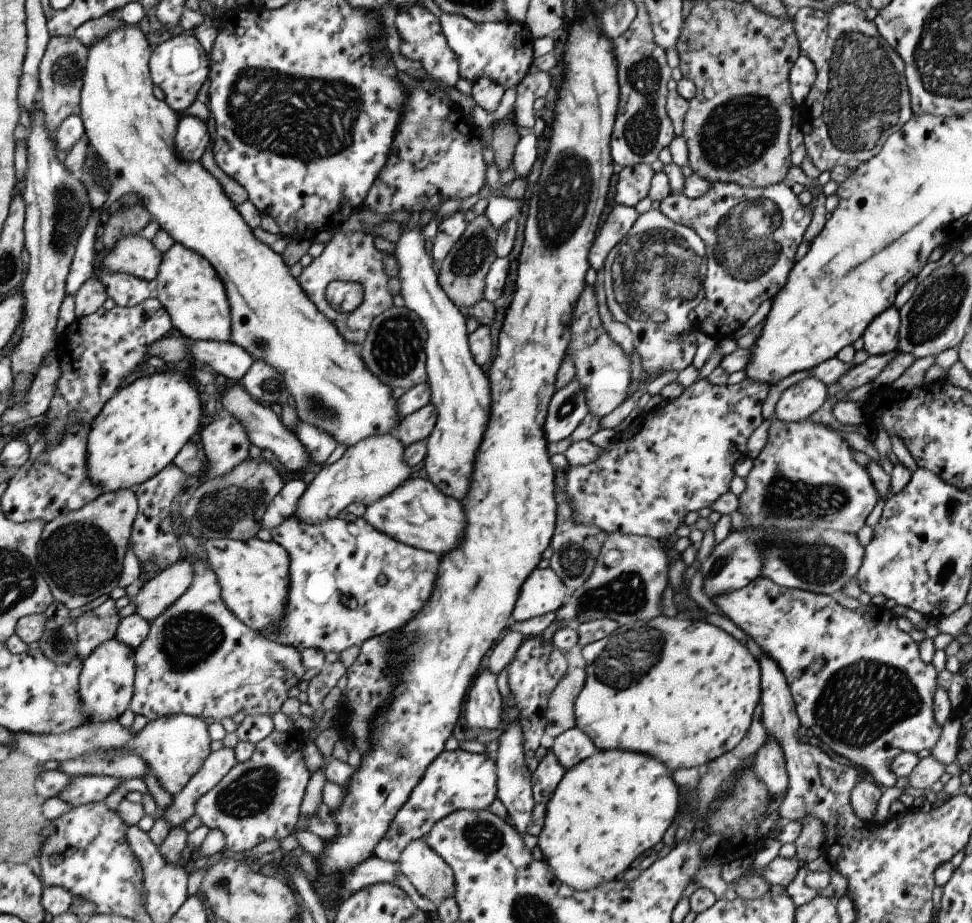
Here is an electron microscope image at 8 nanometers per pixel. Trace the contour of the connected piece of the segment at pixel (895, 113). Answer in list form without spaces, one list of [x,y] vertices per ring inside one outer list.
[[[839,2],[829,12],[809,7],[799,8],[791,22],[800,54],[807,56],[815,68],[814,82],[802,101],[808,114],[801,114],[798,124],[805,156],[820,173],[836,167],[851,169],[868,162],[881,150],[884,137],[893,134],[897,127],[913,115],[903,62],[879,36],[873,22],[865,18],[864,12],[855,3]]]

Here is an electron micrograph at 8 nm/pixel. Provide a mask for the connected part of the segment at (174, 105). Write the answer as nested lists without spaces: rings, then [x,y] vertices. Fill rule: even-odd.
[[[184,32],[158,44],[151,54],[151,79],[154,80],[155,87],[162,91],[161,99],[167,102],[167,106],[176,114],[185,114],[188,106],[196,100],[197,92],[207,80],[208,73],[209,62],[205,50],[194,37]]]

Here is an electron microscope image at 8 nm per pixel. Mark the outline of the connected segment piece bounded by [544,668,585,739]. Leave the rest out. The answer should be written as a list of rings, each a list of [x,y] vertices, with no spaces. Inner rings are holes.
[[[581,668],[564,674],[557,682],[547,700],[544,733],[555,739],[559,734],[575,727],[574,704],[585,683],[585,672]]]

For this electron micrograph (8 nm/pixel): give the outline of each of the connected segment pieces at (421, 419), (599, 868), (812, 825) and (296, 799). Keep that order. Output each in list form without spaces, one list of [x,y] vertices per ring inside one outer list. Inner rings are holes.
[[[429,403],[399,420],[391,434],[405,448],[424,441],[433,431],[436,422],[435,408]]]
[[[596,750],[576,766],[567,769],[545,805],[545,818],[537,836],[541,859],[551,868],[558,882],[574,890],[591,890],[601,882],[614,880],[632,865],[644,861],[644,854],[660,843],[679,806],[678,788],[663,762],[639,752]]]
[[[805,816],[801,821],[801,829],[797,839],[793,842],[795,846],[795,855],[797,862],[807,864],[816,859],[823,853],[823,824],[813,818],[813,816]]]
[[[296,727],[288,732],[271,732],[254,745],[248,760],[236,762],[211,790],[197,798],[193,814],[208,829],[223,832],[226,853],[243,854],[264,840],[279,841],[294,830],[310,776],[299,750],[306,740]]]

